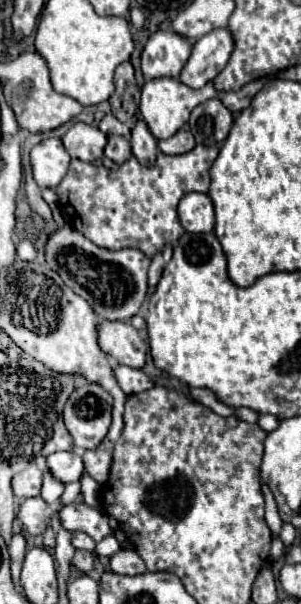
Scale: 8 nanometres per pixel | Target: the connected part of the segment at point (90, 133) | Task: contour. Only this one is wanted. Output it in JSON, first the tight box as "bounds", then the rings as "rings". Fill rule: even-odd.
{"bounds":[62,123,106,161],"rings":[[[74,123],[62,137],[62,143],[70,157],[80,161],[100,159],[104,155],[106,141],[106,135],[98,127],[86,123]]]}

